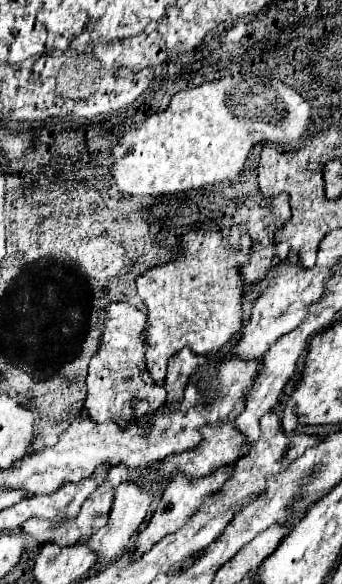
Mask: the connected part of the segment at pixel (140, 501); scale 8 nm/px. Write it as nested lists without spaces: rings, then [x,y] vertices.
[[[123,481],[117,489],[115,489],[115,499],[111,505],[111,513],[109,513],[109,521],[105,527],[101,527],[93,537],[89,537],[87,545],[99,555],[99,563],[113,563],[127,547],[129,537],[141,527],[141,523],[145,521],[145,517],[151,511],[151,503],[153,503],[153,489],[149,485],[141,485],[139,481]]]

